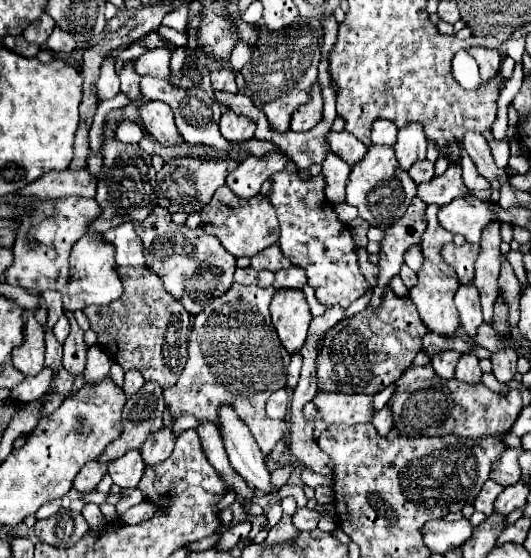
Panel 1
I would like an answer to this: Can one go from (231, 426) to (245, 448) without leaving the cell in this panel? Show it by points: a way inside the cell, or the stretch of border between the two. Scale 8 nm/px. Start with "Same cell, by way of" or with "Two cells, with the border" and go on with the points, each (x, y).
Same cell, by way of (237, 437)

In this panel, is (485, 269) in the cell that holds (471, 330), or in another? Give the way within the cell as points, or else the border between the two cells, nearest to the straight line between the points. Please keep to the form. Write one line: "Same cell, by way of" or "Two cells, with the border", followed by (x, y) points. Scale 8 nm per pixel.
Two cells, with the border (473, 285), (476, 285), (476, 288), (478, 289), (481, 298), (481, 307), (484, 322)

